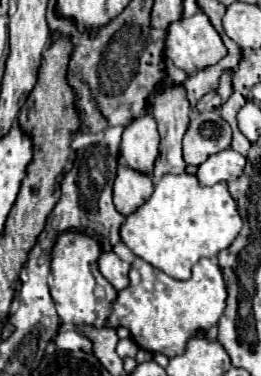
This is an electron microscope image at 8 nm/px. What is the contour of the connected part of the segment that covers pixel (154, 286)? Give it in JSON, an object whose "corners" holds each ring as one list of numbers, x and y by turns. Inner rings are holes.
{"corners":[[136,257,130,267,130,285,118,293,108,323,112,323,112,327,126,327,138,347,172,359,186,351,186,343,192,337,206,333,218,323,226,309,226,295,222,271,212,259,200,259,192,269,192,277,178,281]]}

